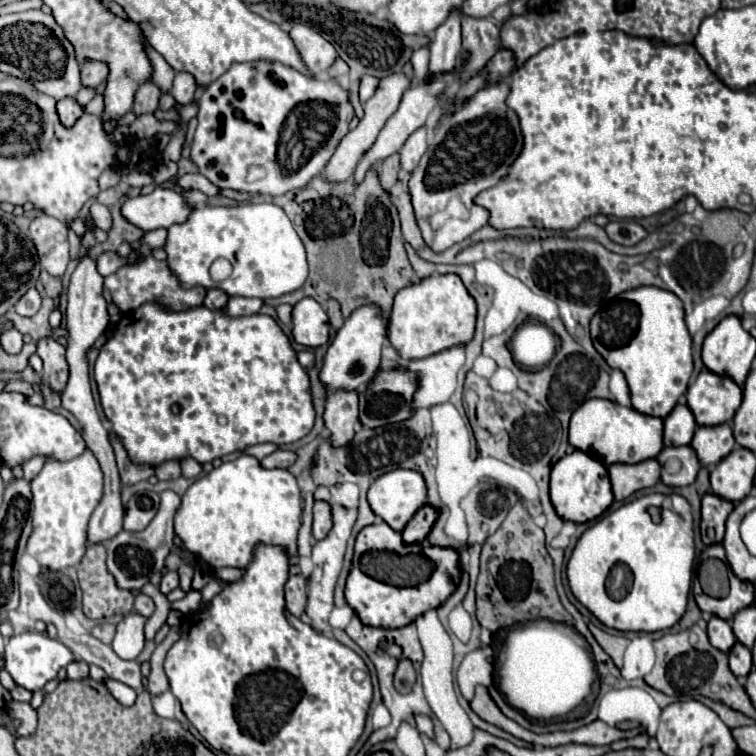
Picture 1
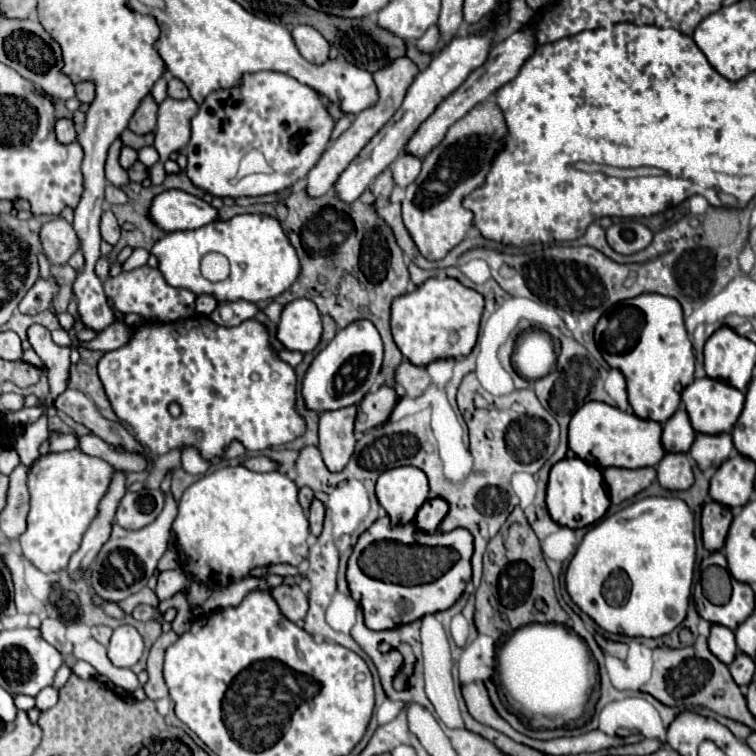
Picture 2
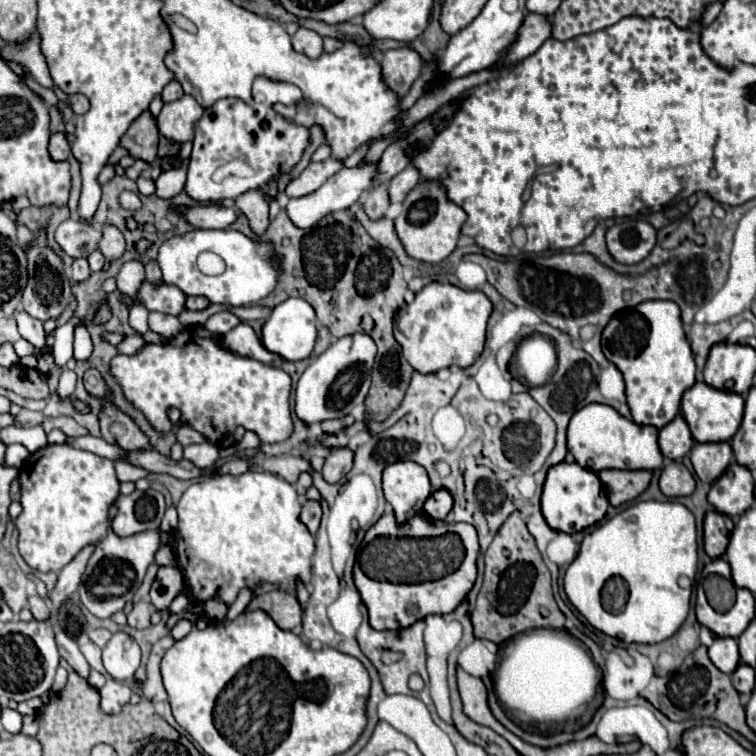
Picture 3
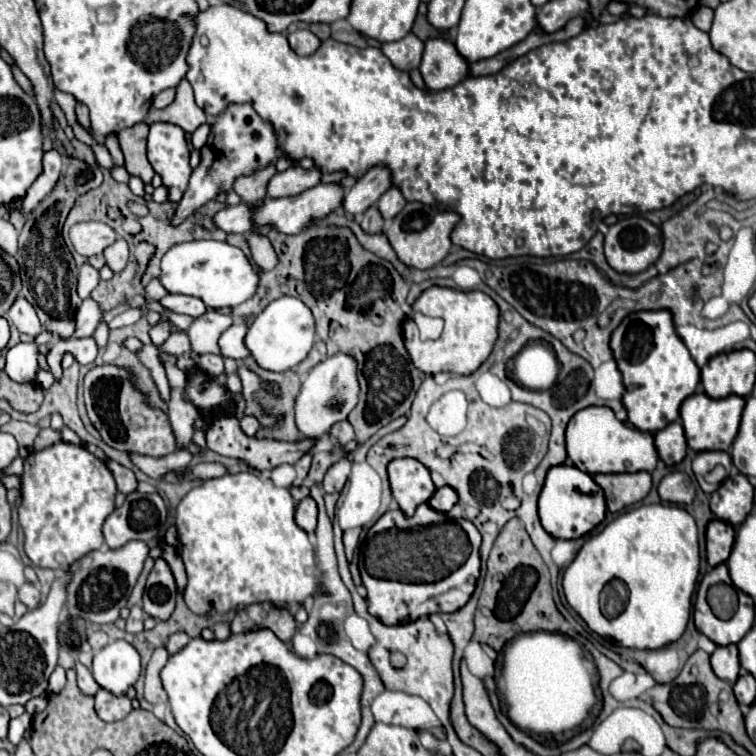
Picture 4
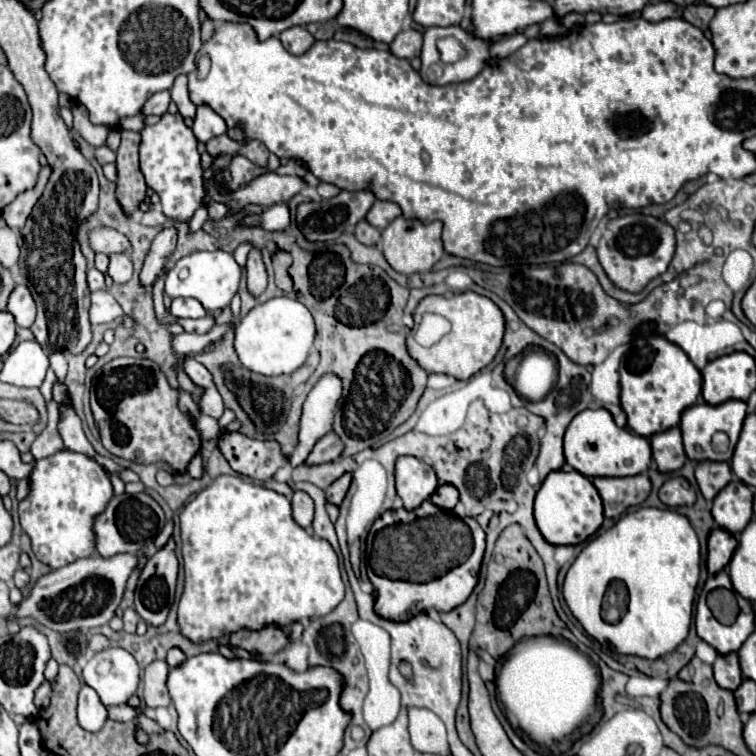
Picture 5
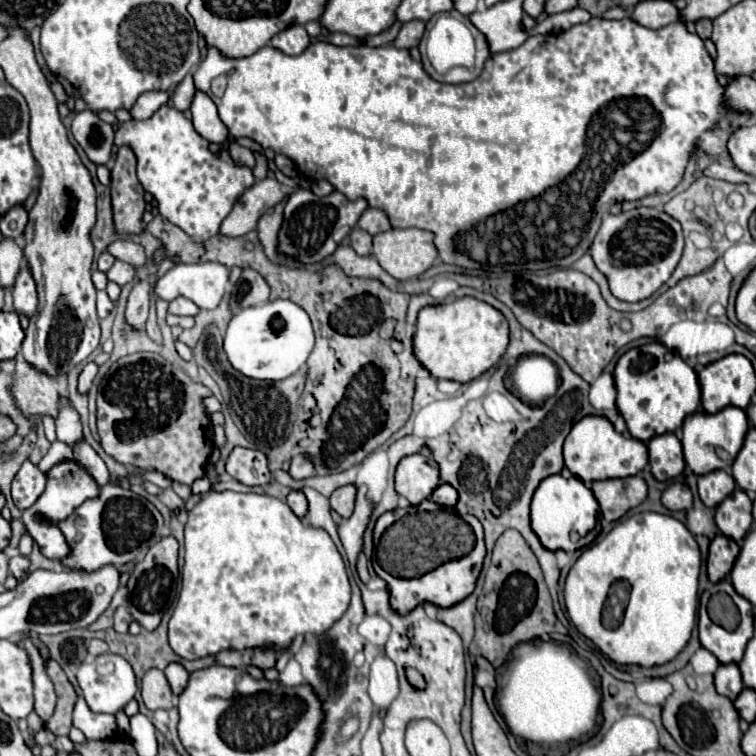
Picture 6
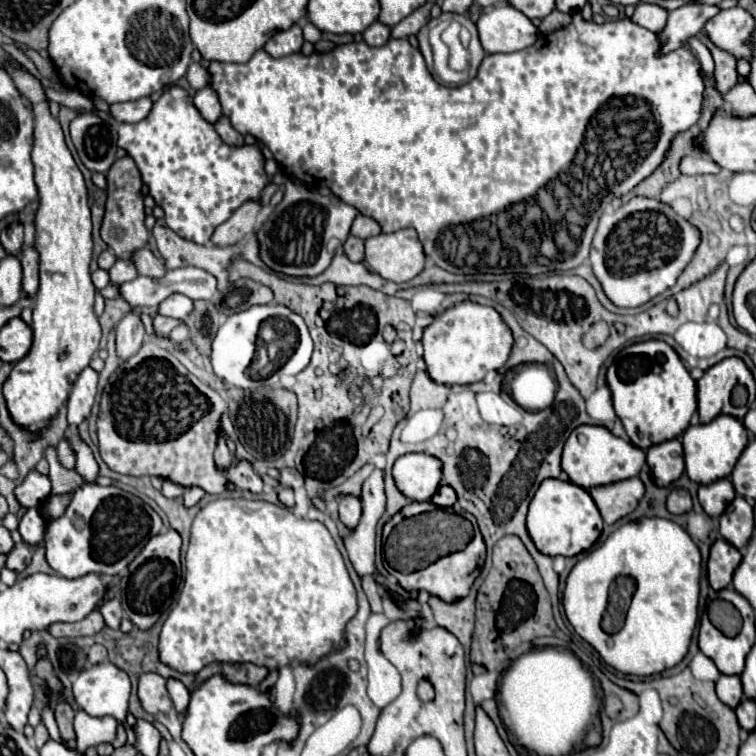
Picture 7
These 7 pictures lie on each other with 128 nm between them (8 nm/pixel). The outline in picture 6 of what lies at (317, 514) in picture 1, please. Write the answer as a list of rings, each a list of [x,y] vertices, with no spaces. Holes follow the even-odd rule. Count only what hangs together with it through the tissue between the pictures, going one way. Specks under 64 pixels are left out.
[[[292,490],[292,492],[288,494],[288,498],[286,498],[286,504],[292,508],[292,512],[294,512],[298,518],[302,518],[302,516],[306,514],[308,502],[306,502],[306,496],[304,496],[300,490]]]

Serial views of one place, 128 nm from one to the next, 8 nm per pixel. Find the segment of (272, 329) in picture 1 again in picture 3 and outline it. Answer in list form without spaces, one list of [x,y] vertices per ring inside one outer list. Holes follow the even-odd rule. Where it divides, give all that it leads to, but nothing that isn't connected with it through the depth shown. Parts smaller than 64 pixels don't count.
[[[188,326],[170,342],[156,346],[146,344],[136,356],[118,354],[110,362],[112,374],[124,388],[124,396],[146,414],[158,430],[172,428],[172,422],[166,416],[170,406],[176,406],[182,412],[182,422],[196,428],[204,436],[226,436],[234,432],[236,426],[244,426],[260,436],[262,442],[282,442],[292,434],[292,418],[290,418],[290,376],[278,368],[262,364],[252,358],[238,358],[224,350],[218,340],[204,330],[202,326]]]

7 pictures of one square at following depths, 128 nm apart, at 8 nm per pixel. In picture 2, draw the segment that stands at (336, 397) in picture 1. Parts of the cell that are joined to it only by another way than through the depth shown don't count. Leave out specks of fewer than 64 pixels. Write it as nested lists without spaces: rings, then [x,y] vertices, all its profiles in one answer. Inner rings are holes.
[[[356,408],[320,414],[320,454],[330,472],[342,472],[354,454],[354,416]]]

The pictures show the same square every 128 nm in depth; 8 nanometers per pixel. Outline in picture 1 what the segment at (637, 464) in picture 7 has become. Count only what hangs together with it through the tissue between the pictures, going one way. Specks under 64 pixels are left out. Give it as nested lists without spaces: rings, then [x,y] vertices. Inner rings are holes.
[[[592,398],[570,418],[570,444],[576,450],[598,456],[604,464],[638,464],[656,458],[662,452],[662,420],[656,416],[644,416],[634,408],[610,400]]]

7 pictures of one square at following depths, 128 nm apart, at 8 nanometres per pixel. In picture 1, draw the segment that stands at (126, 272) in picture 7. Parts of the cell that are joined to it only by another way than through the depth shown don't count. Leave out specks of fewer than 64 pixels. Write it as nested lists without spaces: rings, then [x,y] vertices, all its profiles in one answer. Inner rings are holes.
[[[94,202],[94,204],[90,206],[90,216],[92,216],[94,224],[96,224],[100,230],[108,232],[108,230],[112,228],[112,214],[110,214],[110,210],[108,210],[106,206]]]

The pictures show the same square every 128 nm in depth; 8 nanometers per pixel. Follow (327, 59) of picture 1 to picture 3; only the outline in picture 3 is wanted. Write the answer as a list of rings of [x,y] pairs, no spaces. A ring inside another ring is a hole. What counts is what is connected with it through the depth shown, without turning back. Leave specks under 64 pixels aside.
[[[298,28],[292,36],[292,46],[296,52],[306,54],[308,58],[318,58],[322,54],[322,38],[308,28]]]

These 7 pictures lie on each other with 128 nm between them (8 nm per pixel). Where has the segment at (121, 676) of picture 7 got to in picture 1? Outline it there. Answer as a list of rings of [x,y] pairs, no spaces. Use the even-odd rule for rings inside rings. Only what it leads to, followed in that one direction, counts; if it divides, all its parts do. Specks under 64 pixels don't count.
[[[130,612],[118,626],[112,640],[112,650],[122,660],[136,660],[144,648],[144,622],[146,618]]]

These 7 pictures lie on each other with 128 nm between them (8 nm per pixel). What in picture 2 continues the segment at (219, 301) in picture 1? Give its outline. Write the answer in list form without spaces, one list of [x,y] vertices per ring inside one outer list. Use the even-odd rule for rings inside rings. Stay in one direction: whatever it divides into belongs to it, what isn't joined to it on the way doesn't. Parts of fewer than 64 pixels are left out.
[[[198,296],[196,298],[196,314],[200,316],[210,316],[216,308],[216,298],[214,296]]]

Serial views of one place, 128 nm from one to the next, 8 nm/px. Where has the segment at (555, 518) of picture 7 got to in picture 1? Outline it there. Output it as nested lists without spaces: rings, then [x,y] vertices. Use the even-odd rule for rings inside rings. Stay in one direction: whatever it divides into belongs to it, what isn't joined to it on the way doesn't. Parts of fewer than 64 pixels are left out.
[[[574,450],[572,454],[566,454],[552,466],[550,474],[550,500],[556,510],[556,514],[562,520],[584,524],[608,510],[612,504],[612,490],[610,490],[610,480],[608,480],[608,470],[602,462],[596,458],[588,456],[586,452]]]

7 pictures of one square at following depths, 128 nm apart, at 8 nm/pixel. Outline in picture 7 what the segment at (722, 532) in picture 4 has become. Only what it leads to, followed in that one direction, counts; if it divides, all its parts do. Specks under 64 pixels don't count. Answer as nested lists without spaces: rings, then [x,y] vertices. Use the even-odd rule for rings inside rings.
[[[716,540],[710,548],[710,560],[708,560],[708,580],[710,586],[718,592],[724,590],[732,582],[732,574],[738,568],[742,556],[732,544],[726,540]]]

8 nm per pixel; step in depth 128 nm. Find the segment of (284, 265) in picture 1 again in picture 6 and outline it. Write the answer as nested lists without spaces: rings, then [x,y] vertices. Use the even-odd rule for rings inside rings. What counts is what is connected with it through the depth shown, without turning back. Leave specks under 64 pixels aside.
[[[214,262],[178,264],[160,276],[152,290],[158,300],[174,300],[180,296],[190,298],[196,306],[212,310],[224,296],[230,270]]]

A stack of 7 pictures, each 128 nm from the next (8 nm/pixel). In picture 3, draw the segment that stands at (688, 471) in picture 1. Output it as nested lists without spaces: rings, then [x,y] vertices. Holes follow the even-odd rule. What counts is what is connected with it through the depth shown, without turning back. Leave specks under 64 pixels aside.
[[[668,462],[660,474],[660,490],[668,498],[680,498],[680,496],[690,496],[694,492],[694,478],[688,472],[684,464],[678,462]]]

